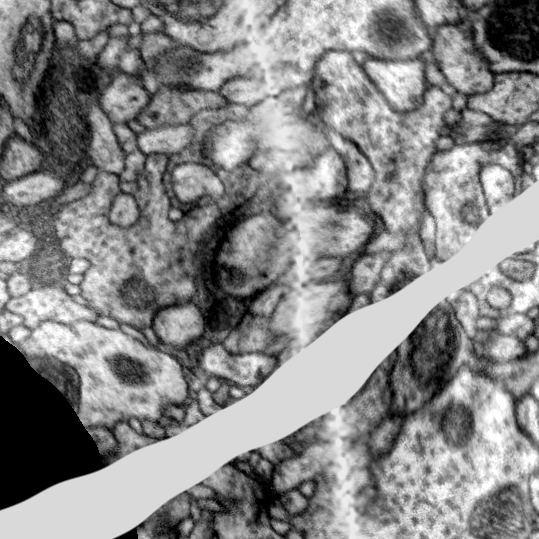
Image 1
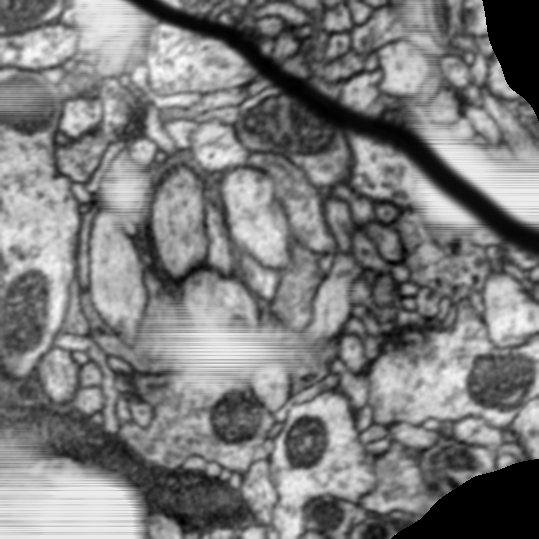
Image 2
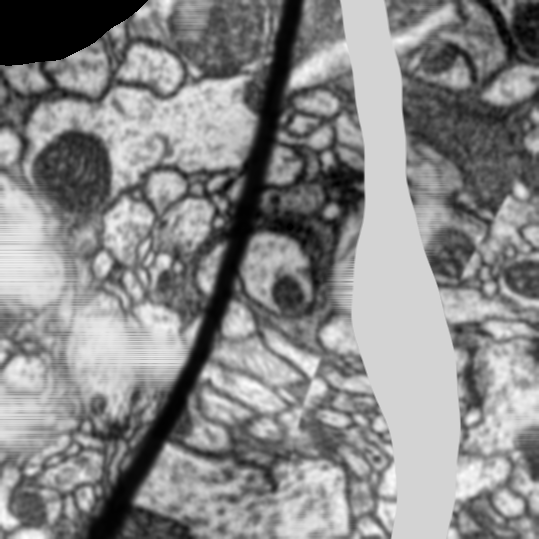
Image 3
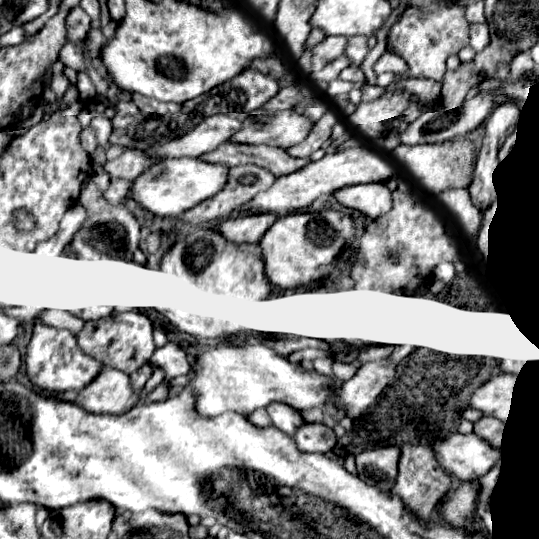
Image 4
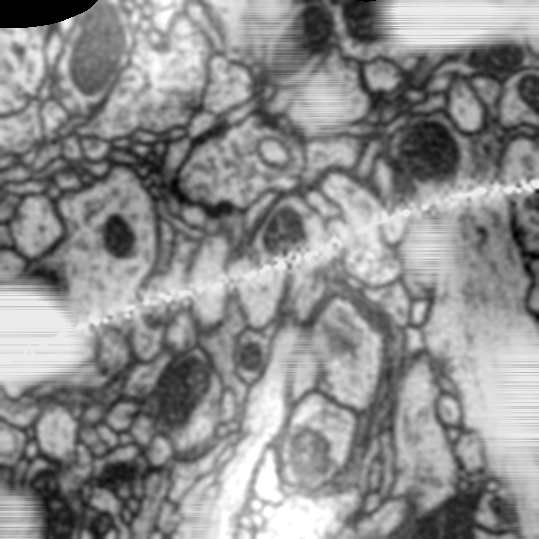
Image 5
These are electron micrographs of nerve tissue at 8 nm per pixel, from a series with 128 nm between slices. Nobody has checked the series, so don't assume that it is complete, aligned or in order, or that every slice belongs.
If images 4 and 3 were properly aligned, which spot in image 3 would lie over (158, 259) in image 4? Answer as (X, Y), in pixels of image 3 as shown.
(200, 271)

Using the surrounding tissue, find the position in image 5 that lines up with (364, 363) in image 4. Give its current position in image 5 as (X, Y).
(390, 497)

